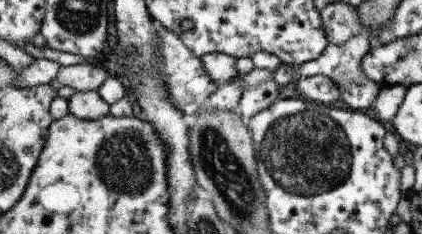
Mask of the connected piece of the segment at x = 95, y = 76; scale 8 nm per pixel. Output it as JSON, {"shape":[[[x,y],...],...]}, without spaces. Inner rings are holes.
{"shape":[[[75,64],[61,66],[57,72],[56,81],[60,87],[69,86],[79,91],[95,91],[108,79],[104,68],[91,64]]]}

